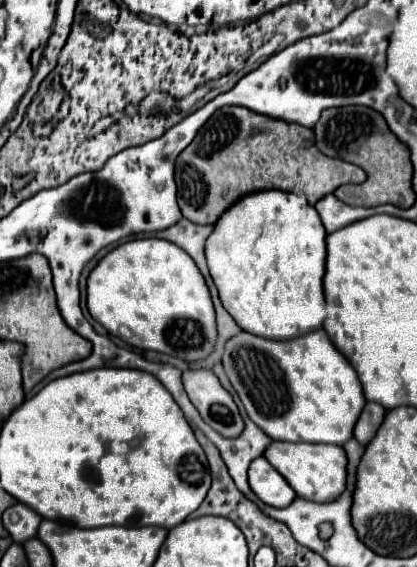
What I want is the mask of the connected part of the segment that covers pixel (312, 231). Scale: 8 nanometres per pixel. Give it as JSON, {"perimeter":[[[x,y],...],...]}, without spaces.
{"perimeter":[[[282,190],[246,194],[220,216],[220,222],[216,222],[212,234],[206,238],[204,256],[222,306],[242,330],[270,340],[290,340],[322,328],[326,230],[316,208],[310,206],[304,196]]]}

